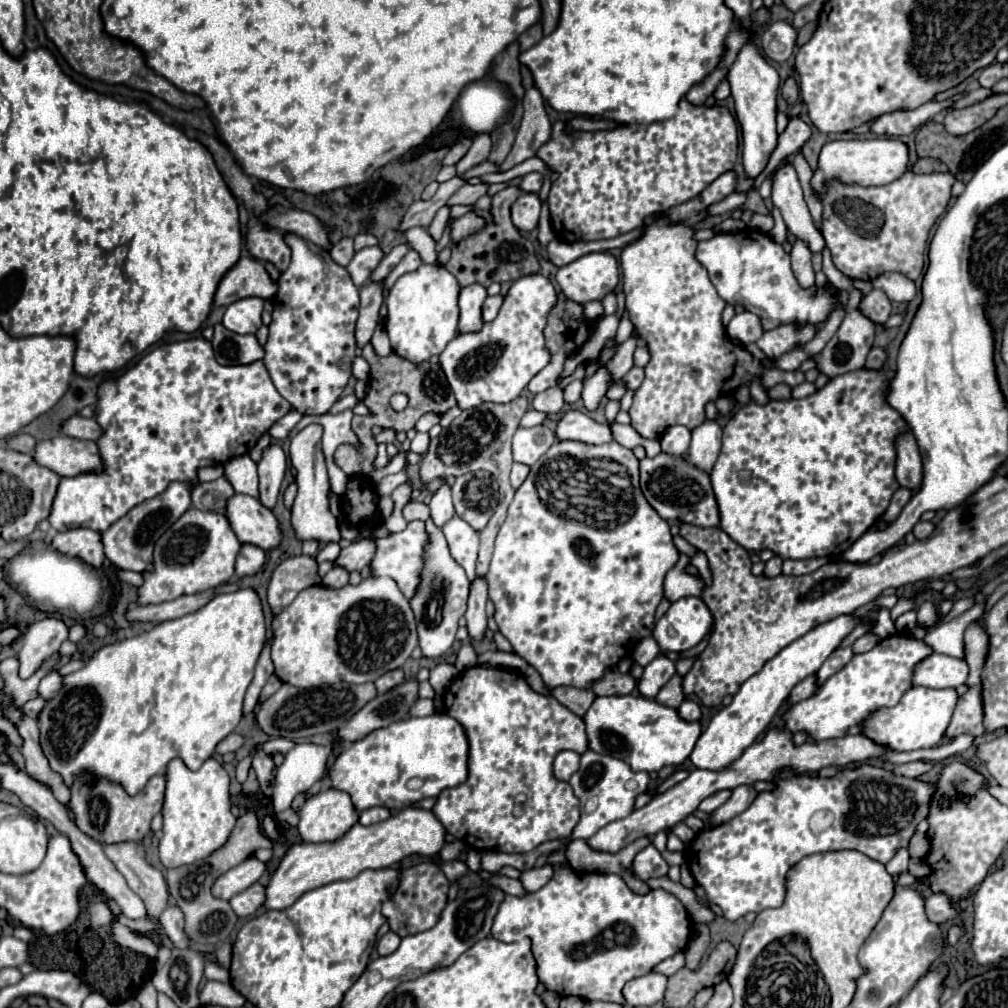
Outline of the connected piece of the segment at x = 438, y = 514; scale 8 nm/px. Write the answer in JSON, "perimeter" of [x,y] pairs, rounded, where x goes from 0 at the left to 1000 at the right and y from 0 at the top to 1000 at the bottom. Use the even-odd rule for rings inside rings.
{"perimeter":[[[438,478],[438,482],[429,490],[427,494],[427,506],[429,506],[429,516],[433,522],[442,520],[452,508],[448,504],[448,492],[446,492],[446,482]]]}

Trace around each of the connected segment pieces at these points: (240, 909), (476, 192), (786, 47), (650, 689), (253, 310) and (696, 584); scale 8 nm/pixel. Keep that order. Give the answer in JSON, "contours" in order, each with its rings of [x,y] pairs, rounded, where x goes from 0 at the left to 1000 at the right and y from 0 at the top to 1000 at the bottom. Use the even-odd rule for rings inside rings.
{"contours":[[[[254,875],[248,881],[244,881],[242,885],[230,889],[226,895],[228,895],[230,903],[234,905],[234,909],[238,909],[238,911],[250,909],[262,895],[262,879]]],[[[460,183],[456,188],[452,188],[452,190],[446,194],[446,198],[442,200],[442,204],[450,204],[450,202],[460,202],[460,204],[464,204],[464,202],[470,202],[476,194],[482,192],[482,188],[484,188],[482,183],[470,183],[470,185]]],[[[766,22],[756,34],[756,50],[768,62],[780,62],[790,44],[790,30],[780,22]]],[[[659,649],[651,651],[641,663],[639,663],[639,669],[637,673],[633,675],[631,683],[635,687],[635,690],[639,692],[649,692],[655,683],[669,671],[669,657],[665,657]]],[[[260,296],[234,298],[224,306],[220,321],[234,331],[254,331],[254,327],[260,323],[258,317],[260,304],[262,304]]],[[[681,550],[675,552],[673,560],[663,567],[659,575],[659,593],[663,597],[671,597],[679,591],[694,591],[698,577],[692,571],[683,571],[679,563],[685,560],[685,554]]]]}

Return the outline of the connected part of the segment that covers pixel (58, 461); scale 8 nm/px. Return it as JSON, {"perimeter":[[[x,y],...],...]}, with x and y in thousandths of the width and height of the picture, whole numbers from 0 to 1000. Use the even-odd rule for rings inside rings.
{"perimeter":[[[56,433],[38,438],[32,454],[38,462],[50,464],[58,472],[75,472],[99,466],[99,450],[95,440],[69,433]]]}

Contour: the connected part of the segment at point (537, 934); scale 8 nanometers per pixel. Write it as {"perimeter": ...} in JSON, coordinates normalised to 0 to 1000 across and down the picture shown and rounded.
{"perimeter":[[[562,837],[546,845],[544,857],[550,861],[546,875],[534,885],[520,889],[500,889],[488,917],[488,929],[496,935],[514,935],[520,927],[528,935],[528,948],[532,952],[532,966],[542,982],[556,988],[577,988],[579,992],[597,992],[619,996],[617,980],[623,972],[647,964],[647,960],[683,937],[687,925],[685,911],[677,895],[661,885],[647,883],[641,889],[629,887],[613,867],[571,867],[560,847]]]}

